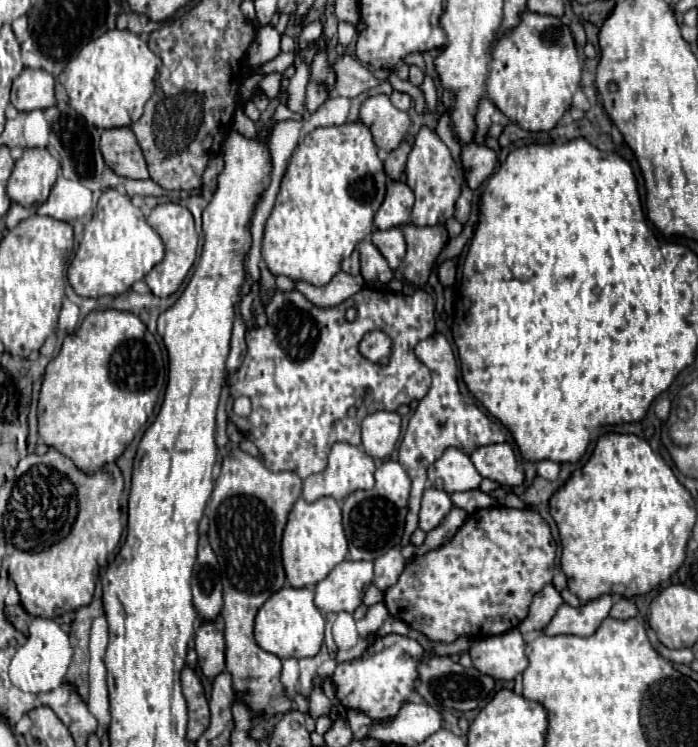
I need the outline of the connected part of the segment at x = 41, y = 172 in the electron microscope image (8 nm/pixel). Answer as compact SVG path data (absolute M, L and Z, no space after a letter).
M25 149L7 183L11 201L35 209L47 201L59 175L59 161L47 149Z

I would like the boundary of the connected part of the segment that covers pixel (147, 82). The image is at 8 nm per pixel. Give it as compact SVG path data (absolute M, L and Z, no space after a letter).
M113 29L95 41L89 41L75 59L65 67L65 91L71 107L99 129L127 127L143 115L143 105L155 89L155 77L161 59L147 47L147 43L131 33Z

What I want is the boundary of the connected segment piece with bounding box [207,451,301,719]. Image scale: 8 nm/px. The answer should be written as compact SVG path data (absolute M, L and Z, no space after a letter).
M235 451L223 459L221 475L209 499L209 541L223 573L223 611L227 671L233 677L233 689L255 709L263 709L265 717L289 709L279 681L281 659L263 651L253 637L253 621L259 607L285 585L281 563L281 535L287 515L301 495L301 479L297 473L271 473L263 463L243 451Z

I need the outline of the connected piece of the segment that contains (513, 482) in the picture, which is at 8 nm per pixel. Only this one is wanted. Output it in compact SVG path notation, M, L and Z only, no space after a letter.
M509 443L479 447L471 453L471 461L477 467L477 471L491 481L497 481L507 487L523 485L525 473L517 465L515 453Z

